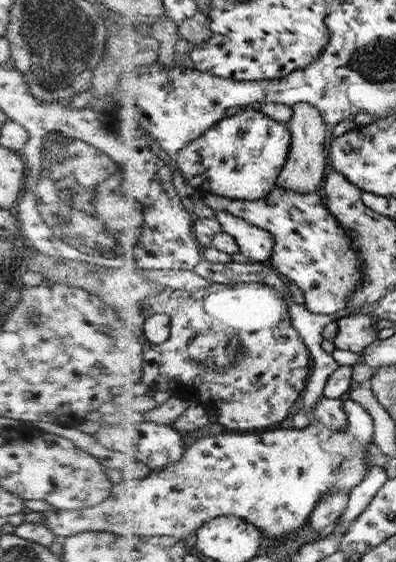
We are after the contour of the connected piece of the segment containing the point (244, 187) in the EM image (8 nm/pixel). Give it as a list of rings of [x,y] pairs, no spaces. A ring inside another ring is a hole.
[[[252,109],[225,118],[205,134],[175,156],[188,184],[202,196],[216,194],[235,200],[256,201],[270,196],[279,186],[293,147],[293,131],[288,123]]]

